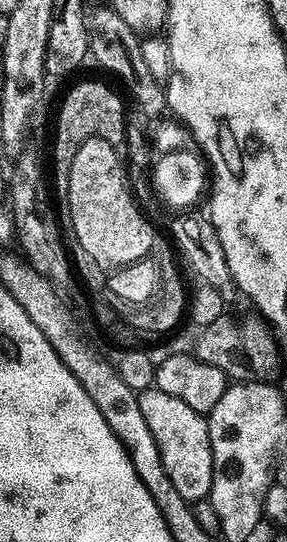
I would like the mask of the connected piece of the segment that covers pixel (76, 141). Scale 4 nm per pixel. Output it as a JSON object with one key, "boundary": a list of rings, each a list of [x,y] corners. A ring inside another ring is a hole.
{"boundary":[[[82,80],[67,90],[58,108],[58,129],[54,132],[54,188],[59,197],[65,198],[68,194],[68,174],[72,170],[72,158],[76,158],[76,150],[80,150],[88,138],[125,141],[127,123],[126,108],[108,85],[98,80]]]}

